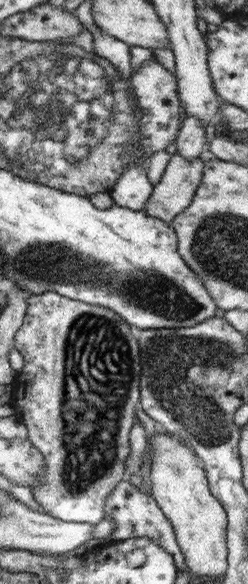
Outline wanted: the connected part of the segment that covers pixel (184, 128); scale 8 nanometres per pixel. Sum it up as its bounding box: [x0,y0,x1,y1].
[175,117,206,160]

